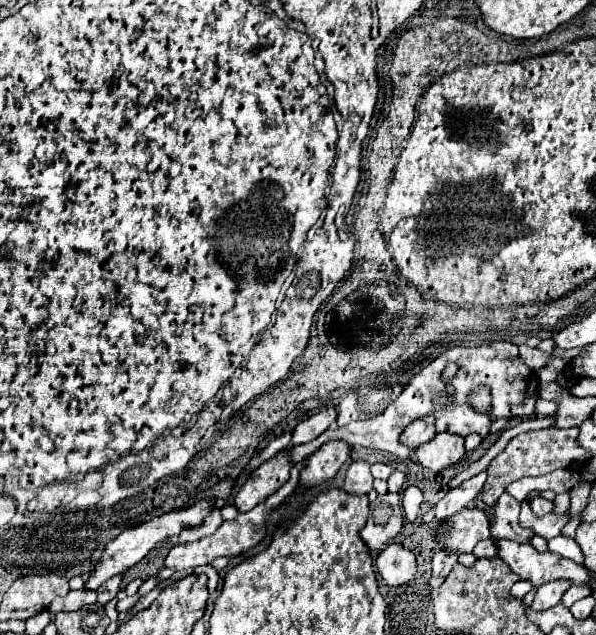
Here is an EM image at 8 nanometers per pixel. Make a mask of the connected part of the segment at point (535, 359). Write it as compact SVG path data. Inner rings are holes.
M526 344L519 346L519 357L533 371L544 367L550 359L550 353L538 348L532 348Z

